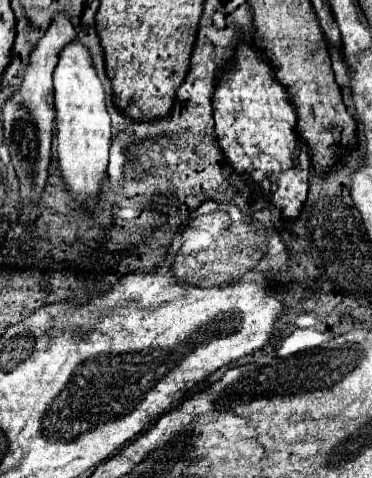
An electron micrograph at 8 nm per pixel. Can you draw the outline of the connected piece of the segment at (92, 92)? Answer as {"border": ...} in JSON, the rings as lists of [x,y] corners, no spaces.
{"border":[[[79,40],[69,42],[53,72],[55,110],[57,110],[57,156],[67,190],[85,202],[95,198],[107,176],[109,146],[111,146],[111,116],[105,106],[105,90],[93,66],[91,52]]]}

